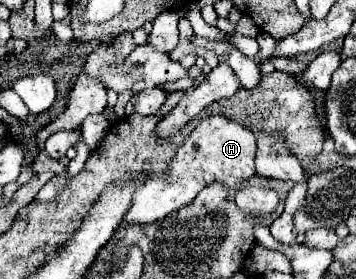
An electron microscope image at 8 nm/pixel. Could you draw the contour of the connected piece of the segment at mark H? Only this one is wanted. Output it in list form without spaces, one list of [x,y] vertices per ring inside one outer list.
[[[211,116],[203,118],[197,128],[189,134],[189,138],[179,146],[177,154],[169,162],[169,170],[161,176],[153,176],[145,182],[145,186],[133,196],[133,204],[129,212],[125,214],[121,226],[117,228],[115,236],[127,226],[127,224],[151,224],[161,218],[165,218],[169,212],[191,204],[197,192],[205,188],[211,182],[221,182],[229,188],[235,188],[237,184],[249,180],[255,174],[255,140],[253,134],[241,126],[239,122],[227,118],[227,116]]]

